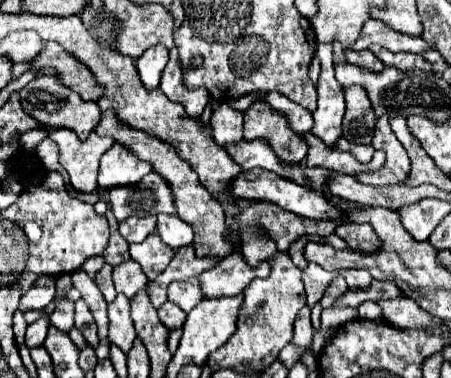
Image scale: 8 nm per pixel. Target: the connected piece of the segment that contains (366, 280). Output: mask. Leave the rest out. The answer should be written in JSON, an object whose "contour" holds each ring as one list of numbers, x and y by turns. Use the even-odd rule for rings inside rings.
{"contour":[[346,269,346,271,344,271,344,279,346,279,348,287,366,289,366,287,370,287,372,275,370,275,366,269]]}

